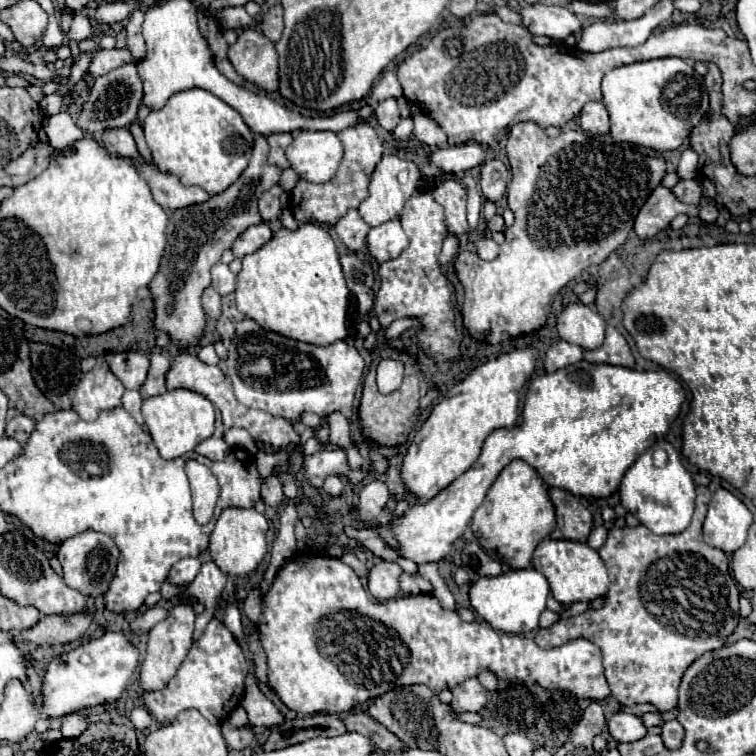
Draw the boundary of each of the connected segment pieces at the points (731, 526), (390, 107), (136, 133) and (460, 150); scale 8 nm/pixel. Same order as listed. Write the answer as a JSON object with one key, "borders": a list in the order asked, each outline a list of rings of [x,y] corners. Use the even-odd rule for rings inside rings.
{"borders":[[[[719,488],[709,502],[709,512],[703,522],[703,536],[709,546],[733,554],[747,540],[747,530],[753,524],[749,508],[729,490]]],[[[387,98],[383,102],[379,102],[377,110],[375,110],[375,116],[377,116],[377,122],[385,128],[385,130],[393,130],[401,116],[399,116],[399,108],[397,108],[397,100],[395,98]]],[[[137,122],[133,123],[129,127],[129,130],[132,133],[133,137],[136,141],[138,150],[139,150],[140,154],[142,155],[142,157],[145,159],[146,162],[153,163],[153,158],[152,158],[151,152],[146,144],[143,129],[142,129],[141,125],[138,124]]],[[[475,142],[459,144],[459,146],[445,146],[431,154],[431,162],[445,172],[453,172],[463,176],[473,166],[479,166],[487,160],[487,148]]]]}

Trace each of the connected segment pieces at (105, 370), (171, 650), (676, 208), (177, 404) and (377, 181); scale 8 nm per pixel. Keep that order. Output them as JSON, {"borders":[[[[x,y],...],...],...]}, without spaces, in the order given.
{"borders":[[[[99,360],[97,366],[81,378],[73,398],[73,410],[83,420],[95,420],[97,412],[121,406],[123,392],[125,386],[111,374],[107,362]]],[[[179,602],[177,606],[171,608],[169,616],[159,622],[155,628],[149,632],[149,644],[147,644],[147,654],[139,670],[139,686],[143,692],[153,692],[161,690],[167,686],[167,682],[177,674],[181,662],[185,660],[189,648],[191,648],[191,634],[193,634],[193,622],[195,622],[195,612],[189,604]]],[[[657,186],[647,198],[647,202],[641,206],[633,230],[639,238],[653,238],[657,232],[667,228],[667,224],[681,212],[697,218],[697,206],[687,206],[679,202],[669,188]]],[[[187,388],[167,390],[161,396],[151,396],[143,400],[143,418],[159,454],[165,460],[173,460],[191,452],[199,442],[203,442],[203,438],[209,438],[215,430],[213,402]]],[[[385,154],[383,160],[377,164],[373,176],[371,176],[371,184],[369,184],[369,198],[365,202],[361,202],[359,206],[359,214],[363,216],[363,220],[369,224],[369,226],[379,226],[383,222],[389,222],[393,218],[399,218],[401,210],[403,210],[403,204],[409,200],[409,196],[415,192],[417,184],[421,180],[421,172],[419,168],[409,162],[409,160],[403,160],[395,154]]]]}

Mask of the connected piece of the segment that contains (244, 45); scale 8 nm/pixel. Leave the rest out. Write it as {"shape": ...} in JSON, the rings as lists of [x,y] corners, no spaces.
{"shape":[[[245,28],[237,42],[229,46],[229,60],[235,70],[257,88],[275,92],[279,88],[279,56],[269,38],[253,28]]]}

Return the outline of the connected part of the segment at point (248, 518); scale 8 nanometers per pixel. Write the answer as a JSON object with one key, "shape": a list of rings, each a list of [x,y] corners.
{"shape":[[[225,508],[217,518],[217,524],[209,536],[211,560],[217,564],[217,568],[223,574],[229,574],[229,576],[241,576],[241,574],[253,572],[267,552],[265,532],[267,532],[267,520],[255,508],[249,508],[249,510]]]}

